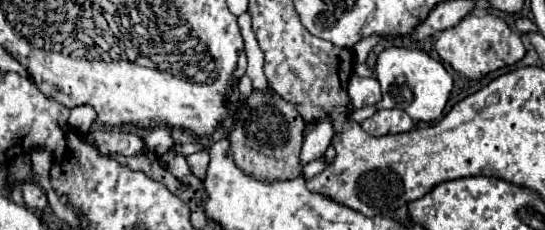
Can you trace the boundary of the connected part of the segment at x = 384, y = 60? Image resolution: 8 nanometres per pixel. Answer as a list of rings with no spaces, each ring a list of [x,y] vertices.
[[[389,47],[381,51],[375,65],[375,75],[381,83],[383,99],[377,105],[369,107],[371,111],[365,113],[367,117],[379,109],[401,109],[409,117],[413,117],[413,121],[431,123],[443,115],[449,93],[453,89],[453,77],[447,73],[441,61],[431,59],[423,51],[413,51],[405,47]]]

